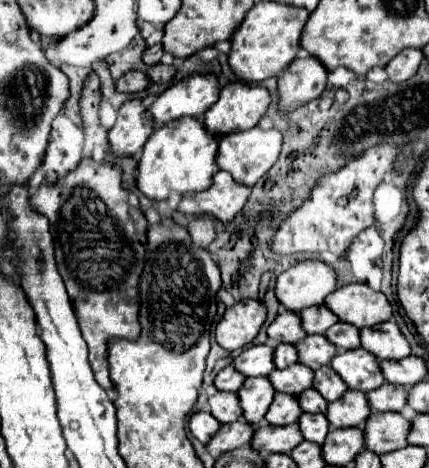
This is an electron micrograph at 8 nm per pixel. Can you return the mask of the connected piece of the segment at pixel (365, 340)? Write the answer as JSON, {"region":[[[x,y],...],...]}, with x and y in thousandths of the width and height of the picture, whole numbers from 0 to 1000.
{"region":[[[921,684],[869,701],[841,701],[841,744],[869,752],[883,769],[935,769],[958,756],[958,739]]]}

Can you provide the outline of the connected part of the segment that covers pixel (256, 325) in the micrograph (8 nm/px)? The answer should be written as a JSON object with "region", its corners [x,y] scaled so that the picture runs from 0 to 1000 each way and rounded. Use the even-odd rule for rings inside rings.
{"region":[[[571,637],[529,662],[501,701],[506,735],[534,752],[590,731],[622,679],[622,658],[608,641]]]}

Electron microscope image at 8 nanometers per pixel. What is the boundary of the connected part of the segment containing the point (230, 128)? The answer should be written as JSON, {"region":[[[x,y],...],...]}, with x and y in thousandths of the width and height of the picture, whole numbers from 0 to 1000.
{"region":[[[580,175],[529,179],[510,214],[478,239],[478,274],[497,291],[524,291],[590,274],[632,222],[627,192]]]}

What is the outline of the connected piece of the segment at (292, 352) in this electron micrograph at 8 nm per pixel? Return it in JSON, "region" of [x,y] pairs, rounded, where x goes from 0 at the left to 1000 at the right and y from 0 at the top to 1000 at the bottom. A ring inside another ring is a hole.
{"region":[[[646,735],[636,769],[641,769],[641,782],[650,791],[660,791],[660,786],[669,786],[669,782],[678,782],[678,778],[688,778],[697,769],[692,744],[683,735]]]}

